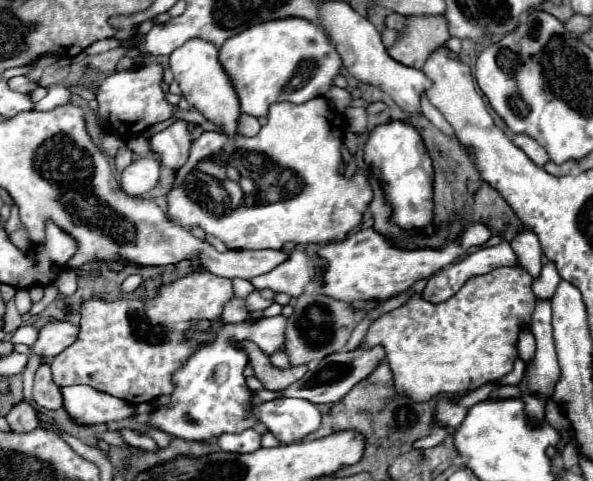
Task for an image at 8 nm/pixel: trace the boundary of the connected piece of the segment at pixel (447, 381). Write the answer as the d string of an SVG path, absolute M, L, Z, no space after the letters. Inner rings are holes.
M499 268L485 276L471 278L467 286L463 286L463 294L455 294L439 304L423 300L421 294L411 294L401 308L381 314L369 324L361 348L385 348L385 362L393 372L395 390L411 400L427 402L439 394L457 394L481 388L483 384L495 382L513 370L519 336L529 328L531 314L535 310L531 284L533 278L523 272L523 268Z

